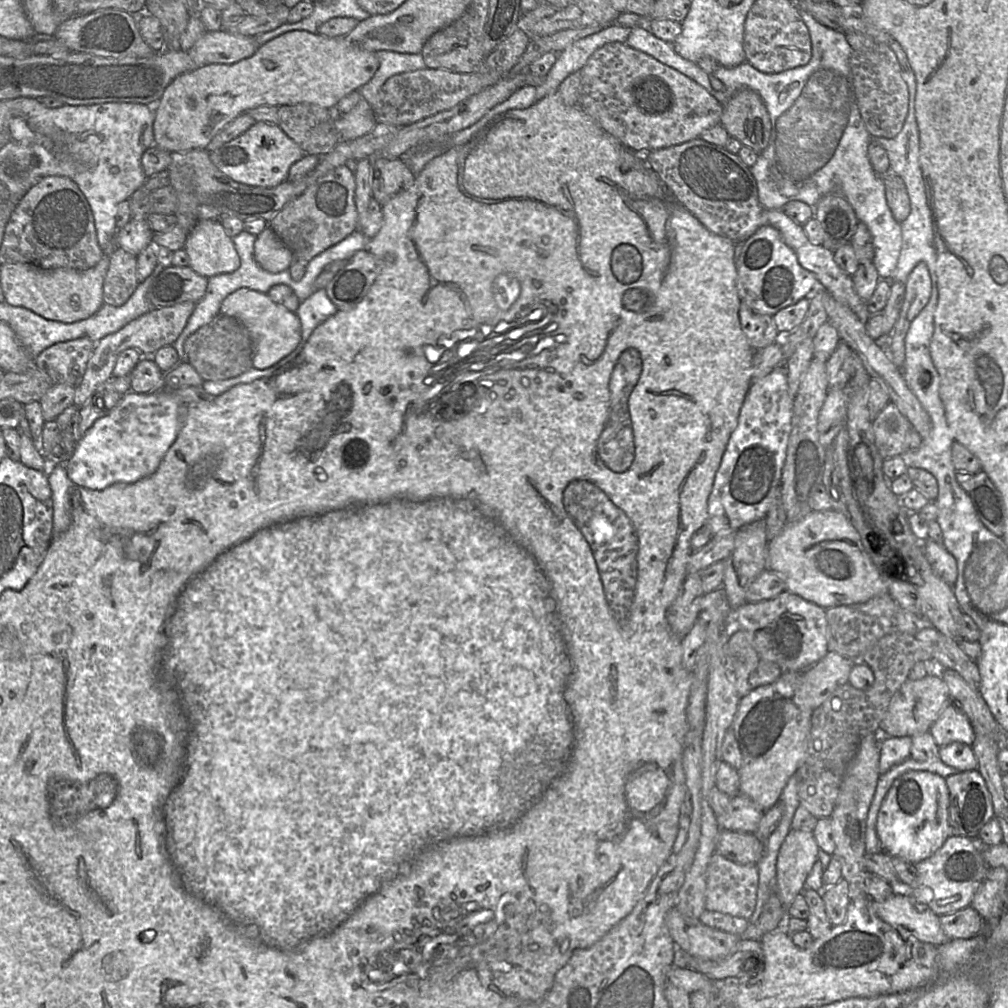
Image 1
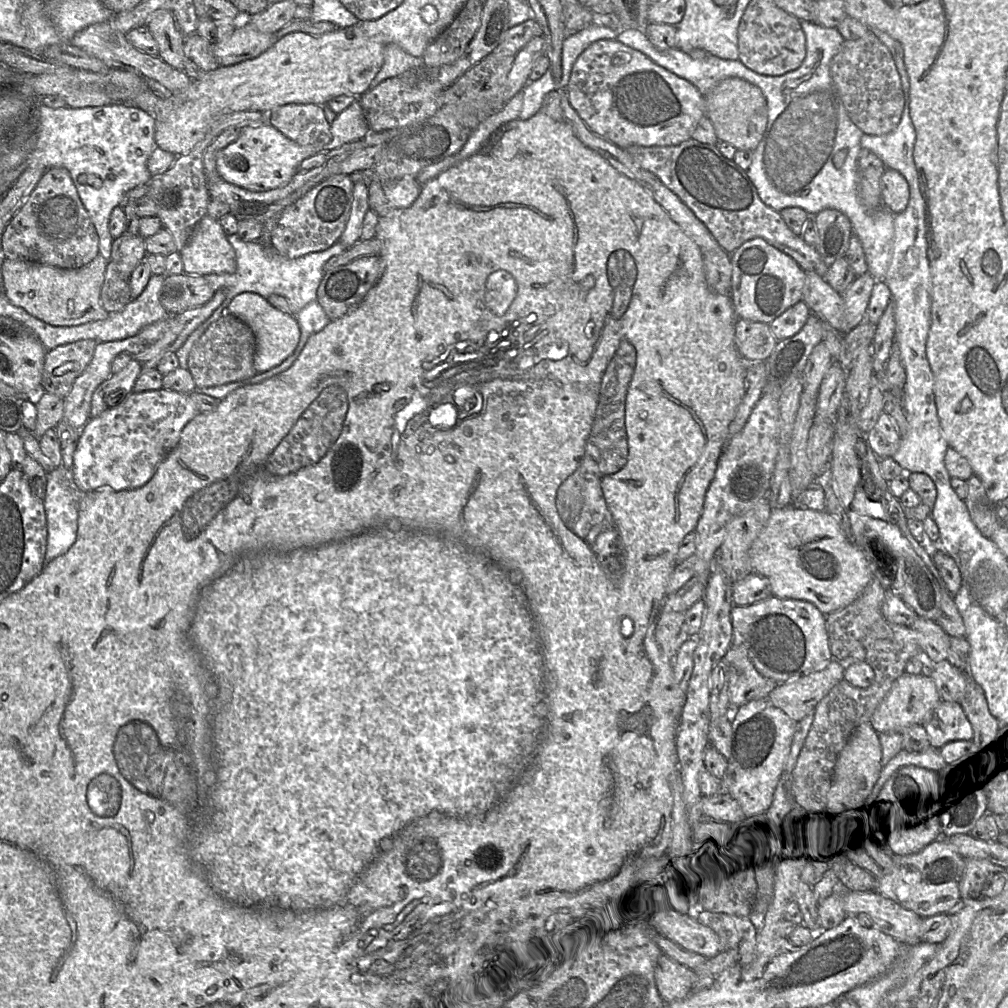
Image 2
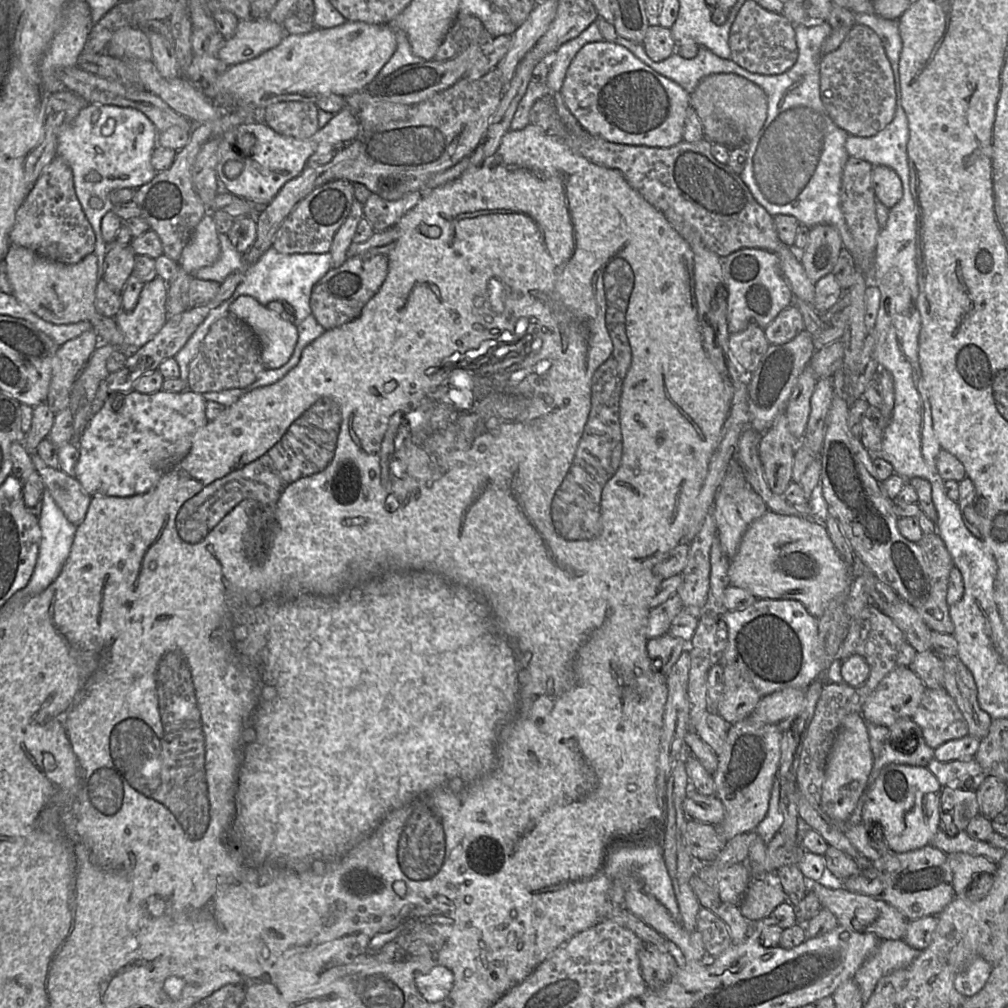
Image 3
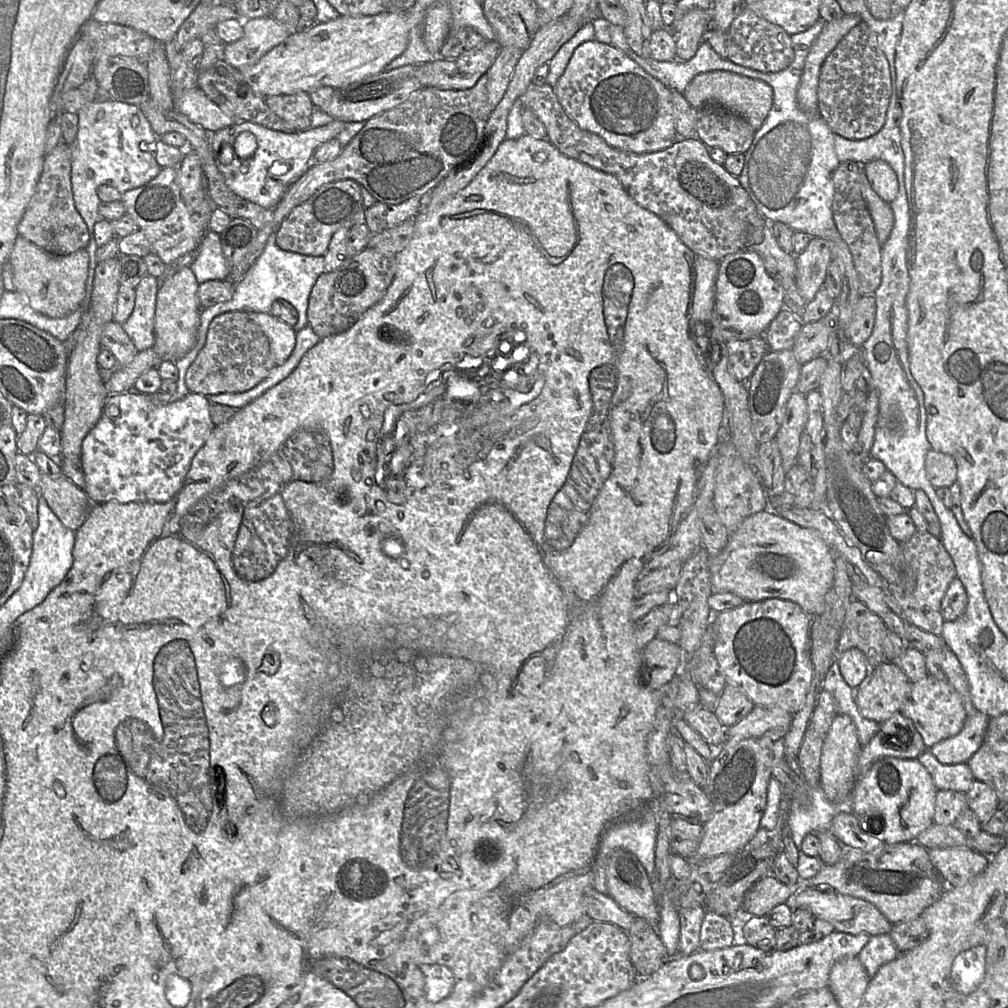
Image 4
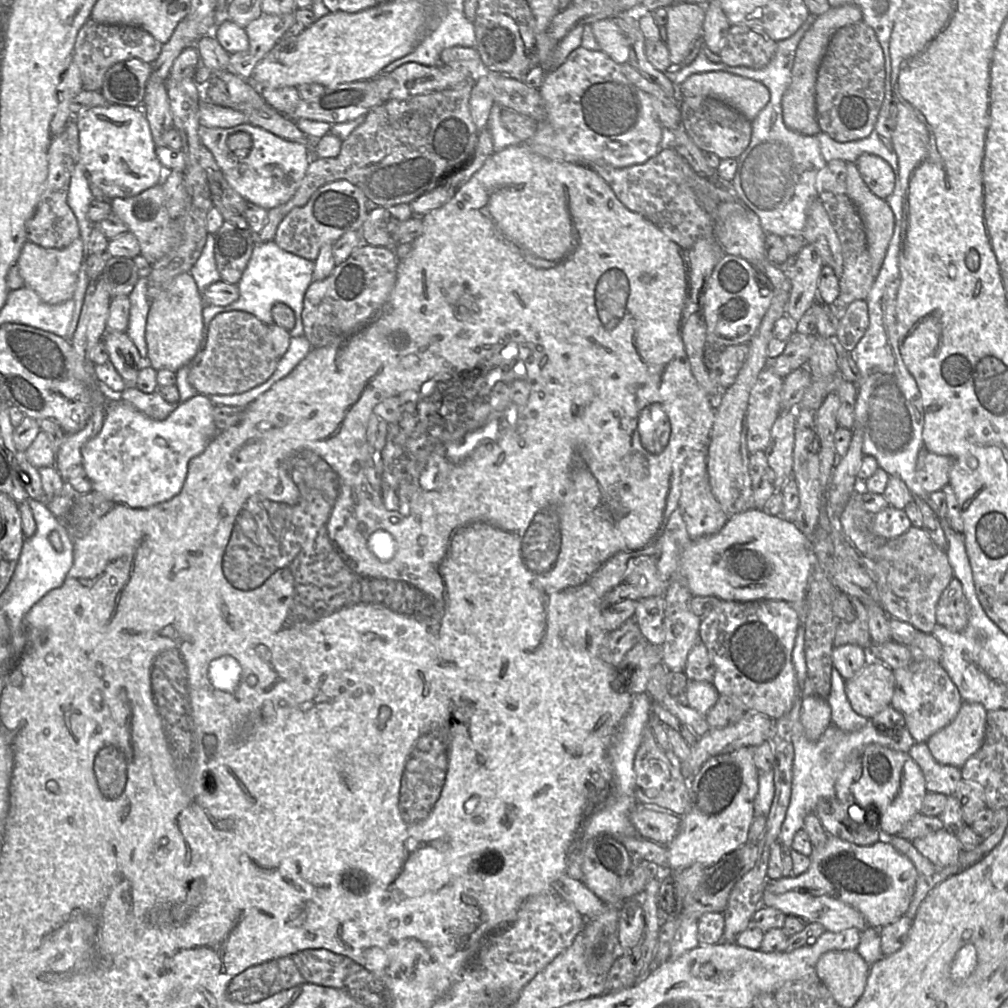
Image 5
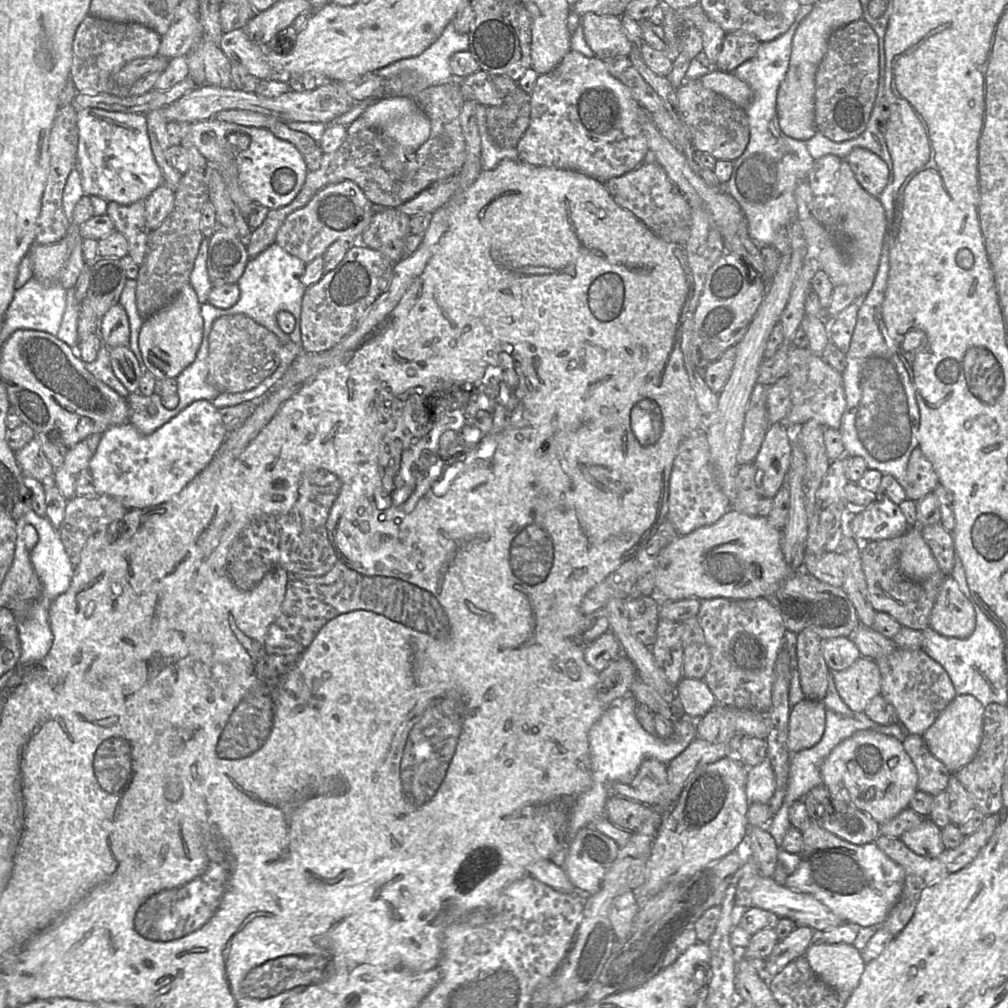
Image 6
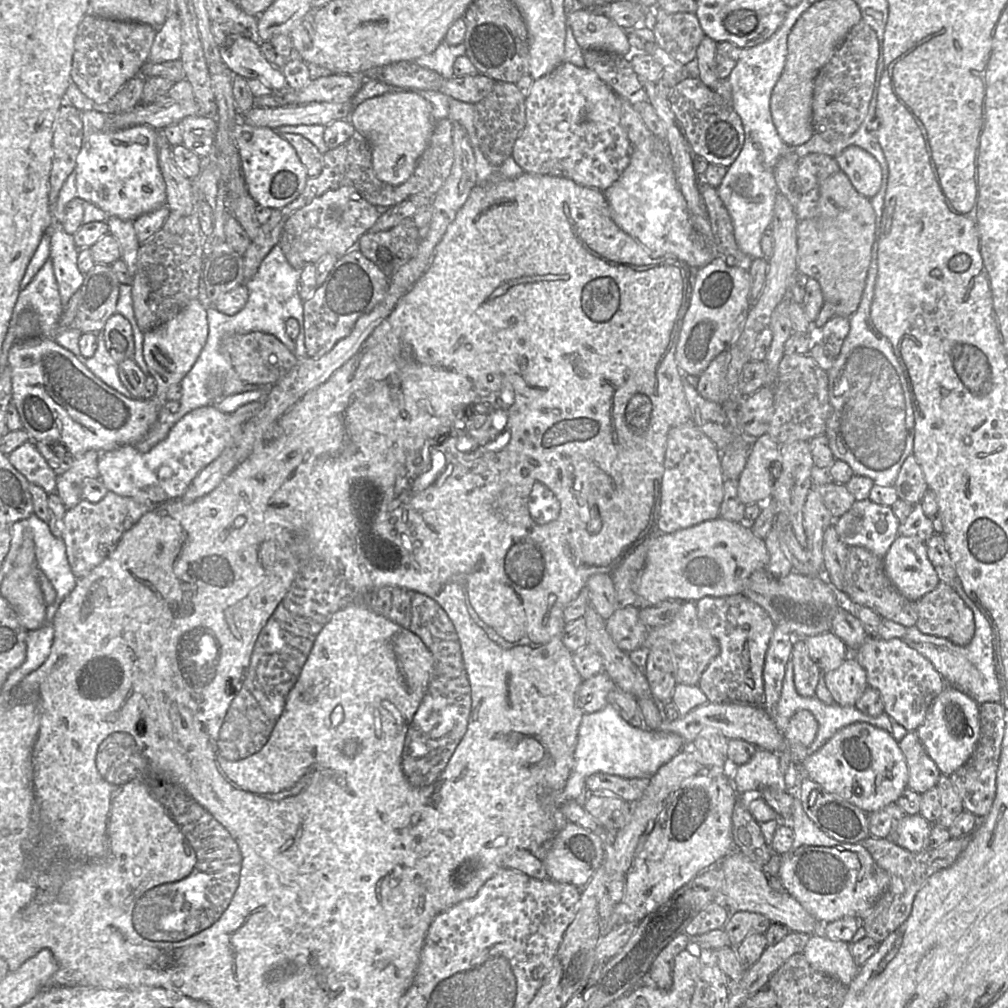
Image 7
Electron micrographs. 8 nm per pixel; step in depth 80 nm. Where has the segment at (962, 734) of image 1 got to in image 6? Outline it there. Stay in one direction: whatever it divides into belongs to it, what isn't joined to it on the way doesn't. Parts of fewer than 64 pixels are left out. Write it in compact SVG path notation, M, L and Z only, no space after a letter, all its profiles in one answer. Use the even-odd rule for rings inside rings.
M897 647L875 662L881 676L881 694L894 707L898 722L906 734L922 736L956 696L946 671L922 649L905 650Z

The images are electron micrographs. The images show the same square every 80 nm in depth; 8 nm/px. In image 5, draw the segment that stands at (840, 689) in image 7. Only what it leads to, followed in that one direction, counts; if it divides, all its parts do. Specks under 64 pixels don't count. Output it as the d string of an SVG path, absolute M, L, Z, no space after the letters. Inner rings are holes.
M872 659L852 678L845 681L845 692L851 707L856 713L870 720L877 713L891 706L894 688L893 670L882 662Z

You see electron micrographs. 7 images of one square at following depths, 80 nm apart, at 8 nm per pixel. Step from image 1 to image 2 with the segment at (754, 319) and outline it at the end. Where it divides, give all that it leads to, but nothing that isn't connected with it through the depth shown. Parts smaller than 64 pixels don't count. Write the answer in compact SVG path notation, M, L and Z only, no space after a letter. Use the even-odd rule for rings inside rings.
M738 318L735 327L735 343L741 357L750 362L766 361L777 343L770 326Z

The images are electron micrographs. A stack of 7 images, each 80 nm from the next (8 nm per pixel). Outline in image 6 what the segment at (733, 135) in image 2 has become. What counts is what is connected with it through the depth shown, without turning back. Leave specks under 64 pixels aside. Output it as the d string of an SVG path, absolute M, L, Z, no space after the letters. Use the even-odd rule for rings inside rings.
M712 69L698 80L705 88L723 95L745 111L753 100L750 86L734 73Z

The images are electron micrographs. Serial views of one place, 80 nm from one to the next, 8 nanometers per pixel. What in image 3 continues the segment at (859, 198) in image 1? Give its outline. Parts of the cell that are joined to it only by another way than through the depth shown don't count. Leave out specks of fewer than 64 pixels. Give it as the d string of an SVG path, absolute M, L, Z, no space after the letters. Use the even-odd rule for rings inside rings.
M598 17L594 22L603 36L603 41L616 42L627 48L639 60L660 75L672 80L689 94L706 76L719 73L739 75L761 87L767 95L767 119L760 132L747 143L747 161L740 174L743 182L748 186L753 197L767 212L775 217L780 214L795 217L800 225L812 228L818 224L829 224L836 227L843 238L842 231L849 231L840 207L840 190L844 166L849 159L845 142L848 133L839 128L829 117L822 103L820 94L820 63L823 57L822 46L832 32L832 27L822 23L814 27L795 26L798 59L786 72L779 75L755 74L739 66L731 59L723 59L715 55L706 47L699 46L699 52L693 59L686 59L678 53L673 53L661 62L652 60L645 52L643 44L633 43L625 38L617 37L613 24Z

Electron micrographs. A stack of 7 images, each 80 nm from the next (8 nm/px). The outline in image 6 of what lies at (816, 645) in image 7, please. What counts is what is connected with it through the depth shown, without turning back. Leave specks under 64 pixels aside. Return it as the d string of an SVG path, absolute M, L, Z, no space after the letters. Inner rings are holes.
M848 637L822 639L821 650L831 671L844 670L861 656L857 646Z

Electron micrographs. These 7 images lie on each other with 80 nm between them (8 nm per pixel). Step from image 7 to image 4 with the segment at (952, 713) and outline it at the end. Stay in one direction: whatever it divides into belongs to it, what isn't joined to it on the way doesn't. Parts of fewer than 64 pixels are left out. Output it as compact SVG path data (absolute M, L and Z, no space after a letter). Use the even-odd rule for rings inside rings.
M976 711L957 735L933 745L931 754L942 764L967 763L983 742L988 720L986 714Z

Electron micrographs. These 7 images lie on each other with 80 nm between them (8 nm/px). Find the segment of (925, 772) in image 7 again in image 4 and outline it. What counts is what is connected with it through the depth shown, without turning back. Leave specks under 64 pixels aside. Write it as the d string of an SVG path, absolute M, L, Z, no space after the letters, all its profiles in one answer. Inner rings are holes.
M928 749L917 760L931 775L937 790L966 793L975 780L967 763L942 764Z

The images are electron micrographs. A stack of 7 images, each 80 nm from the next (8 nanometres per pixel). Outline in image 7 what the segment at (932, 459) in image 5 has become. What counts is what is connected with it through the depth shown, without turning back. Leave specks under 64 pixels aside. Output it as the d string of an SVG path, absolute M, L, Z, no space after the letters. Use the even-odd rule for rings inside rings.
M913 454L904 461L893 486L900 500L912 505L920 503L928 491L922 468Z

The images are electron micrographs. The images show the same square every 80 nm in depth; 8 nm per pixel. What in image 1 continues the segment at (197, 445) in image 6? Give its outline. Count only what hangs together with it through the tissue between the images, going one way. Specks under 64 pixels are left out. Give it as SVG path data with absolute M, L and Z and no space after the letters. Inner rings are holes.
M166 390L154 393L129 391L110 412L97 419L77 442L65 462L69 479L75 486L103 490L115 483L134 483L150 476L178 435L182 410L183 404Z

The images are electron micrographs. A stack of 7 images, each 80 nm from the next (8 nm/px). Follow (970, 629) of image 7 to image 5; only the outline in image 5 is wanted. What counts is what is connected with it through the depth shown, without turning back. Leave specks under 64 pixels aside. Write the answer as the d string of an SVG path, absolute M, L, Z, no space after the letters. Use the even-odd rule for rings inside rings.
M953 577L936 606L936 623L949 631L960 632L968 623L968 605L961 583Z

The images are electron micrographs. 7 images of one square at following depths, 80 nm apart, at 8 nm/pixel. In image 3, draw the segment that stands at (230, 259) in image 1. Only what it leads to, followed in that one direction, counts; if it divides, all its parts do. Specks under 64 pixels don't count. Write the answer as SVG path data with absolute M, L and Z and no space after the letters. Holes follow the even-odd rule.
M207 212L196 226L181 252L179 267L189 274L212 265L220 256L218 232L211 213Z

